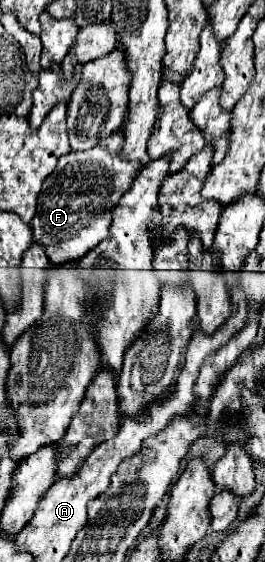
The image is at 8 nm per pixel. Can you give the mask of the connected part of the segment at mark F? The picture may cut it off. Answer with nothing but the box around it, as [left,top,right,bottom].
[30,127,140,265]

